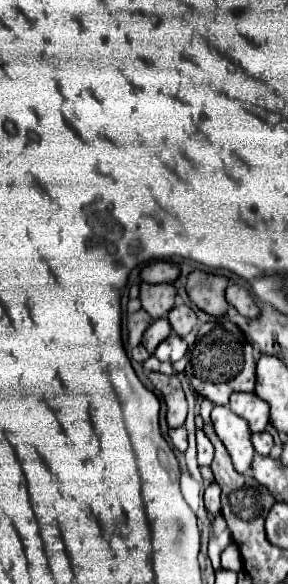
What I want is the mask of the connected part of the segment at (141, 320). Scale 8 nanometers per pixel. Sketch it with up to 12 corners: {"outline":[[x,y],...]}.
{"outline":[[146,310],[128,316],[128,342],[140,344],[152,318]]}

